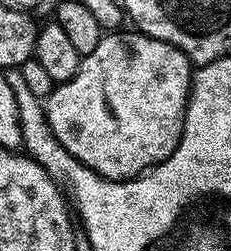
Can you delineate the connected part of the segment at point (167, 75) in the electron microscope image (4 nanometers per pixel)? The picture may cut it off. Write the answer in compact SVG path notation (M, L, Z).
M123 33L103 34L100 45L92 49L92 53L82 56L82 64L76 73L67 83L60 83L44 100L48 125L52 125L52 133L64 145L68 154L74 155L89 170L104 176L105 179L133 179L134 176L149 172L150 168L157 163L163 163L169 155L176 149L176 145L182 136L184 129L184 117L186 116L186 103L190 100L190 85L192 82L192 64L190 58L183 51L176 49L170 43L165 43L159 39L153 39L141 33L134 35L122 35Z

